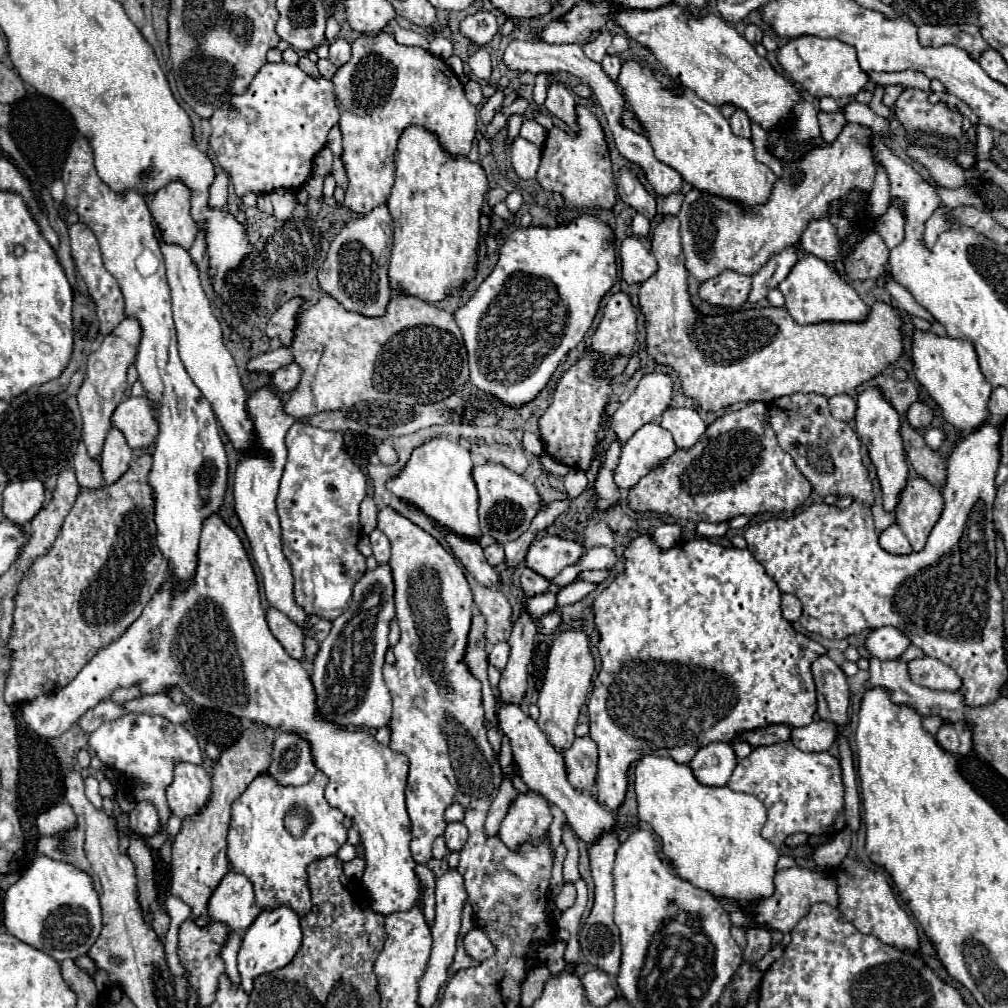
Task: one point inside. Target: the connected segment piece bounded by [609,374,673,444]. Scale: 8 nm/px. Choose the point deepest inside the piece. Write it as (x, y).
(652, 395)

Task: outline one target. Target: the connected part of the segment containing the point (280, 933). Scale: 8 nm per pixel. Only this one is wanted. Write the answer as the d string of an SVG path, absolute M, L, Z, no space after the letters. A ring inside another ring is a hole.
M281 906L277 910L271 910L271 912L265 910L249 926L249 930L243 936L243 942L245 942L245 946L241 946L241 950L239 950L239 974L241 974L241 986L243 986L243 990L247 994L251 994L253 982L261 974L275 972L275 970L287 966L293 960L295 952L301 946L299 916L293 910L285 908L285 906Z

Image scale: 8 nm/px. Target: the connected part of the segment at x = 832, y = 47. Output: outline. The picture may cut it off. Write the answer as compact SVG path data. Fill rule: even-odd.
M817 36L793 38L785 46L779 48L777 60L779 60L779 66L791 76L791 80L817 100L825 96L831 96L835 100L851 98L859 90L863 90L863 86L869 82L867 74L859 68L855 50L835 38L829 38L829 40L823 40Z

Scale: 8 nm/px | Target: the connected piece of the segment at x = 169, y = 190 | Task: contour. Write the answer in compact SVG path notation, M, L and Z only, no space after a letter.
M171 182L171 184L167 184L163 190L159 190L155 194L155 198L151 200L149 210L153 214L153 220L155 220L155 224L157 224L159 232L161 232L161 240L165 244L177 244L177 246L181 246L185 250L189 250L193 246L195 236L197 236L197 226L195 226L195 222L193 222L193 218L189 214L189 208L191 208L189 190L181 182Z

